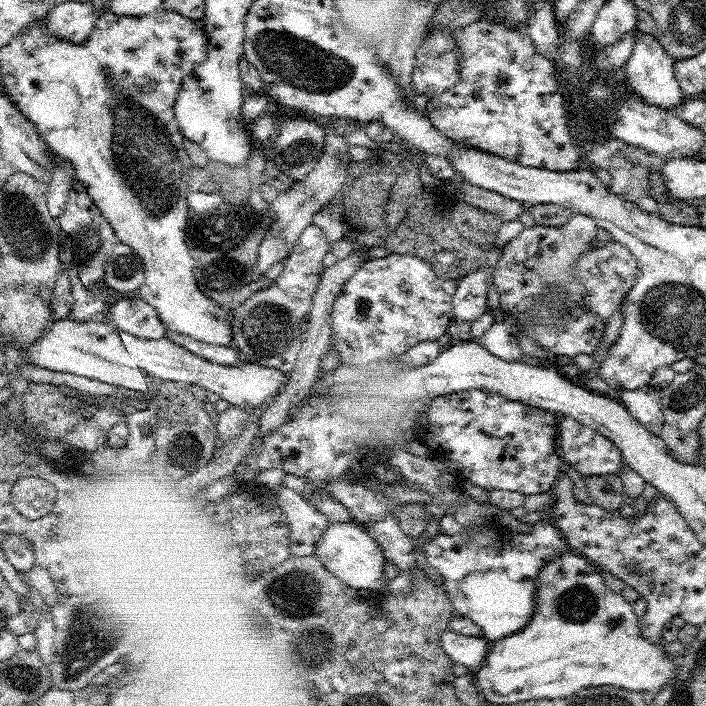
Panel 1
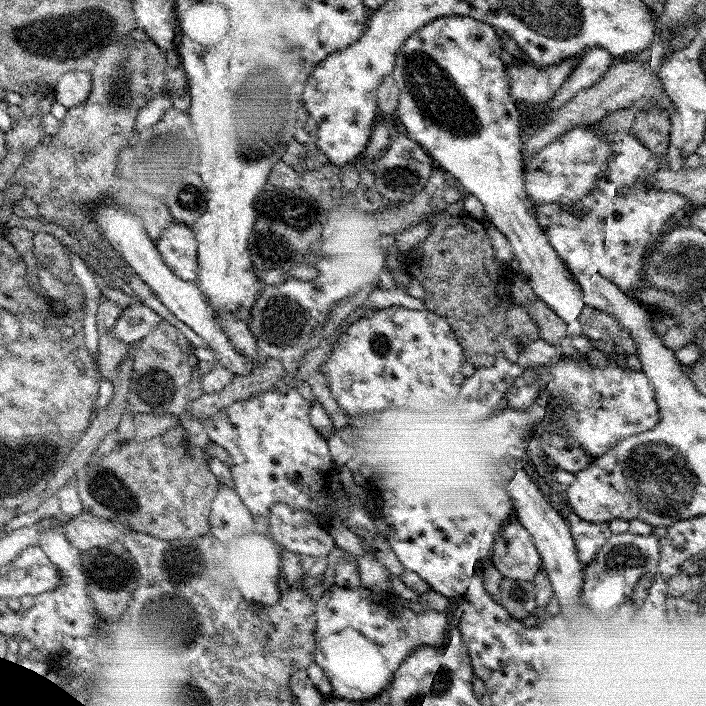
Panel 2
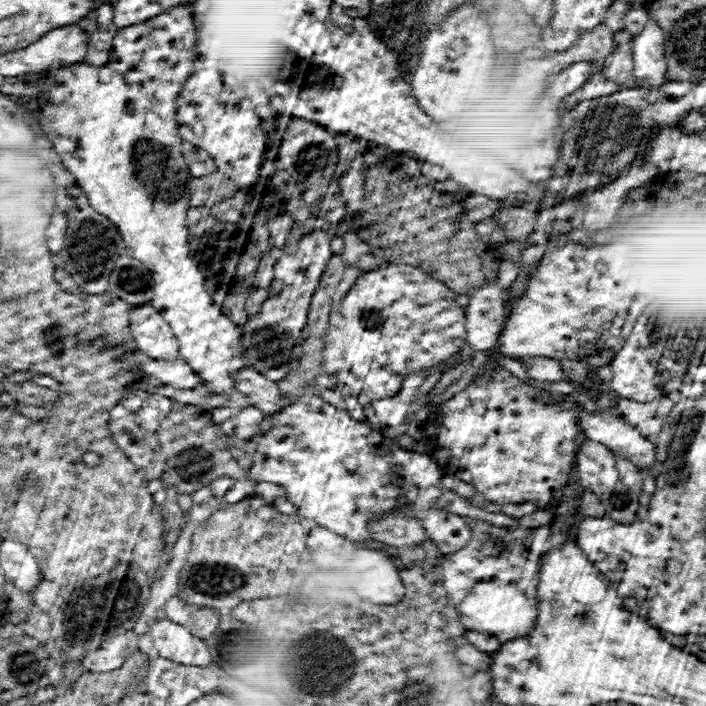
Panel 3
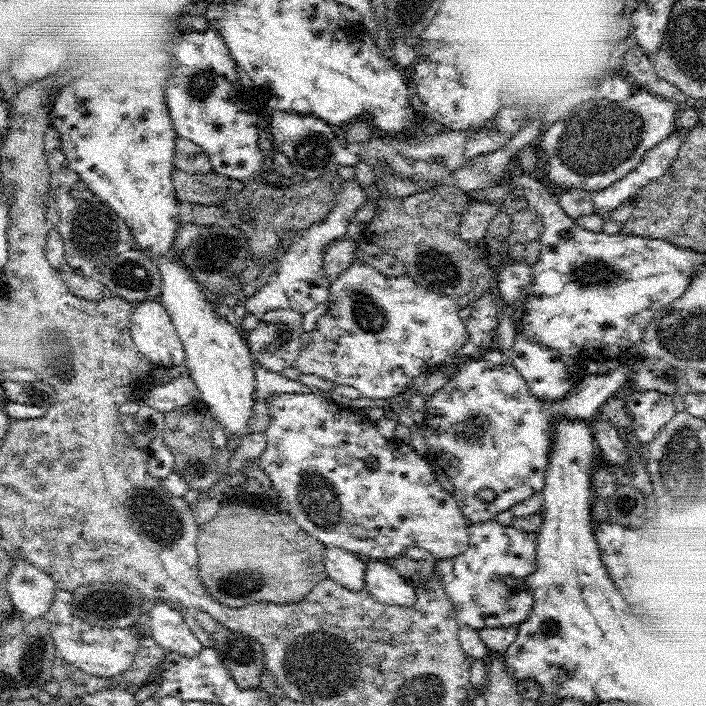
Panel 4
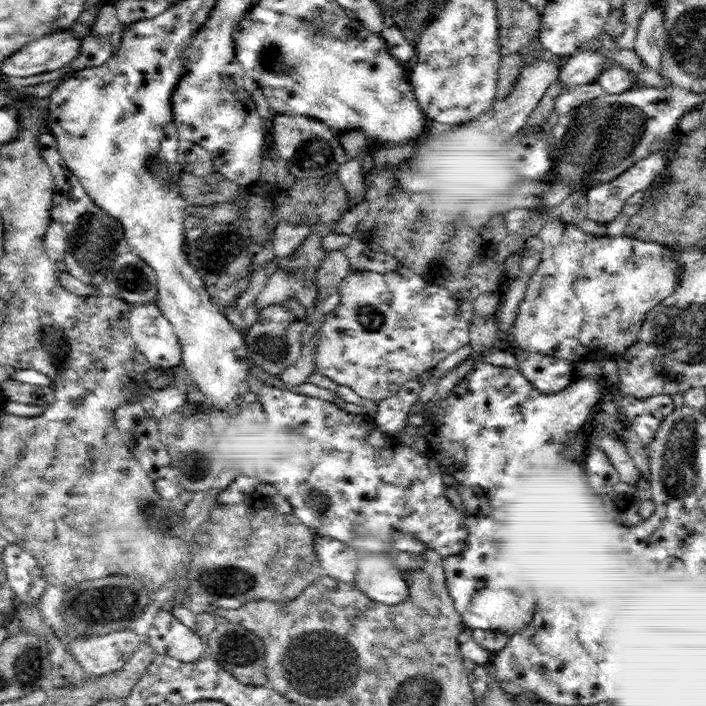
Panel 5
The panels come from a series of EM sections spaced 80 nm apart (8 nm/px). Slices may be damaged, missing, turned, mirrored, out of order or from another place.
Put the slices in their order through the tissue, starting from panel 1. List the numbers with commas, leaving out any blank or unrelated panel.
1, 2, 3, 5, 4

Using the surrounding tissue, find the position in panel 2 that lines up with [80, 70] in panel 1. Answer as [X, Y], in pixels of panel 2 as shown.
[244, 3]

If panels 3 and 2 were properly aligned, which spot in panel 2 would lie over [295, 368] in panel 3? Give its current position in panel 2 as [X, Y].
[290, 353]

